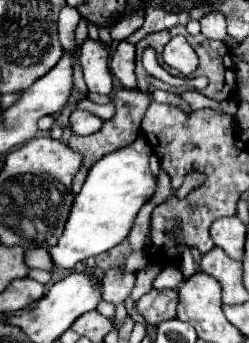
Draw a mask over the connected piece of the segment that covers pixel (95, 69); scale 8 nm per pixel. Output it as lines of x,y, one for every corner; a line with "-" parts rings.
87,38
79,52
81,68
85,74
85,84
89,92
111,94
113,92
113,76
109,70
109,54
101,42

